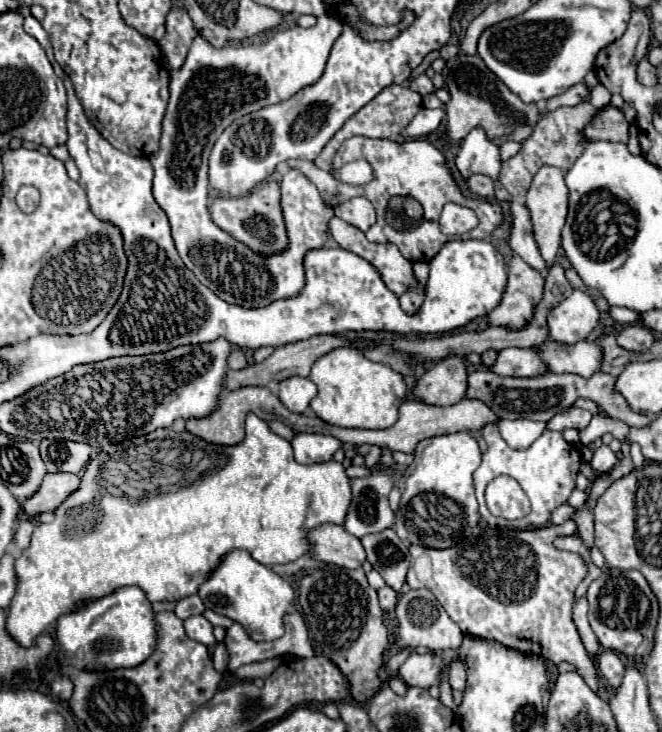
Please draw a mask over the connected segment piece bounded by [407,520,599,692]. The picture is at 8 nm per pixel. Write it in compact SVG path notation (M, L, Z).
M567 520L561 526L545 526L535 530L493 530L485 528L485 538L475 542L463 542L447 550L433 550L423 546L411 546L411 566L407 572L407 582L411 588L427 588L435 594L441 606L447 610L453 622L459 624L461 632L479 636L485 640L497 640L513 650L525 654L543 654L547 660L571 662L577 666L579 674L585 678L587 686L597 692L599 676L589 658L581 636L573 622L575 588L587 576L585 562L571 552L561 552L553 546L557 536L569 536L577 532L577 524Z

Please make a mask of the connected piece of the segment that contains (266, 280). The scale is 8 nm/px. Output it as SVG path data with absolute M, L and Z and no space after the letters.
M323 14L317 18L317 24L311 28L287 28L281 32L275 32L265 44L227 44L223 48L211 46L203 36L195 36L193 44L189 48L187 60L181 70L171 72L171 84L169 84L169 106L163 118L163 134L161 134L161 146L159 150L149 158L155 170L153 178L153 196L157 204L165 210L171 224L171 234L177 246L179 256L183 258L185 266L199 278L201 284L205 284L215 296L229 304L237 304L243 308L263 308L275 300L285 300L291 296L299 296L305 284L305 272L303 272L303 256L309 250L323 248L327 242L327 230L329 220L333 218L333 208L327 206L315 184L311 184L299 170L289 170L281 180L281 200L283 200L283 216L285 226L289 234L289 248L281 254L263 258L255 252L251 252L247 246L231 238L227 232L223 232L213 220L208 210L209 180L207 172L207 158L215 144L215 140L221 136L221 132L235 122L237 118L257 112L265 106L289 100L293 94L297 94L301 88L317 82L325 70L327 56L331 52L333 42L341 36L343 24Z

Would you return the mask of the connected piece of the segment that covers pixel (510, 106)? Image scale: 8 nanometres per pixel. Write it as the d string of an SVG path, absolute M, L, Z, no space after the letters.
M459 54L455 60L447 62L447 68L443 72L445 86L451 94L451 100L447 104L447 136L453 144L461 142L469 130L481 126L489 140L493 140L497 146L503 142L515 140L523 142L531 136L537 120L539 120L539 108L535 104L525 104L515 96L485 64L479 56L467 56Z

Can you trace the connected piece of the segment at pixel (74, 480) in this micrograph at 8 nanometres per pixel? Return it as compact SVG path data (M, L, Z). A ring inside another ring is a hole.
M47 474L39 492L21 502L23 512L27 516L37 516L39 512L55 512L55 508L59 508L59 504L63 504L63 500L67 500L75 488L79 488L79 480L81 478L77 474Z

